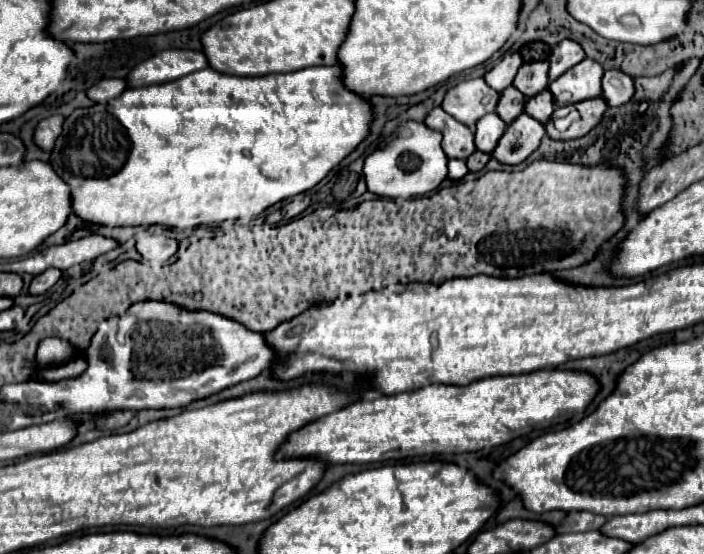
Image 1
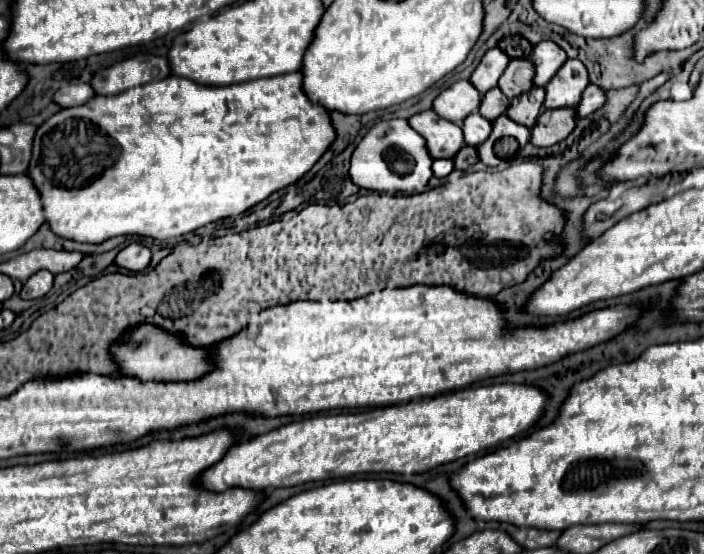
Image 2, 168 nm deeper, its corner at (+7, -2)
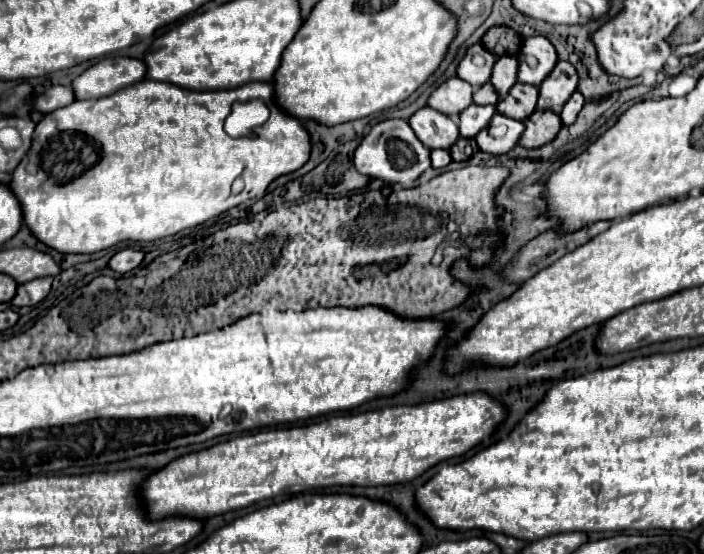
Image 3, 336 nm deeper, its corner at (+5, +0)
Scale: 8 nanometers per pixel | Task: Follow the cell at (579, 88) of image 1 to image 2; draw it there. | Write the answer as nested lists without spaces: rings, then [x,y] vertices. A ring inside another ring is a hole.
[[[566,60],[556,76],[544,86],[546,108],[574,108],[580,102],[580,94],[588,86],[588,72],[582,62]]]

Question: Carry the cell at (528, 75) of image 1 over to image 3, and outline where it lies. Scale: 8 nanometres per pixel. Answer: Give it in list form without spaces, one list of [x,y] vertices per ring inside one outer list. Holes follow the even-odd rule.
[[[500,56],[494,64],[490,82],[494,84],[498,96],[506,98],[510,88],[518,82],[518,60],[514,56]]]

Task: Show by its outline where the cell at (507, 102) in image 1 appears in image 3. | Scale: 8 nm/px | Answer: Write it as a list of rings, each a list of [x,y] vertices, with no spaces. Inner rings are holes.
[[[486,82],[484,86],[480,86],[474,92],[474,102],[476,104],[492,104],[492,106],[496,106],[498,104],[498,94],[494,92],[494,86],[490,82]]]

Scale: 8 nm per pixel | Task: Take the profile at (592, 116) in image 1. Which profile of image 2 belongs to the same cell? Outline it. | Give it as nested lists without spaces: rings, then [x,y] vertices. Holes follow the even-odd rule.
[[[572,108],[544,110],[532,128],[530,142],[534,146],[552,146],[562,142],[576,126],[576,112]]]

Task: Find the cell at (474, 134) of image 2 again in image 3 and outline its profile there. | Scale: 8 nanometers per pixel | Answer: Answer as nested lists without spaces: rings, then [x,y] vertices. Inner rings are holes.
[[[472,104],[464,112],[460,112],[460,116],[458,116],[460,136],[462,138],[474,138],[478,132],[482,132],[482,128],[486,128],[486,124],[490,124],[494,110],[496,110],[494,106]]]

